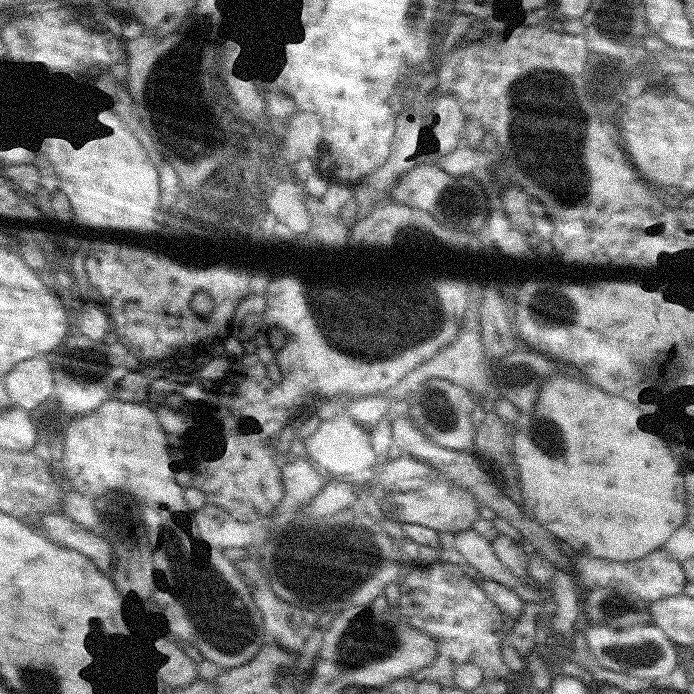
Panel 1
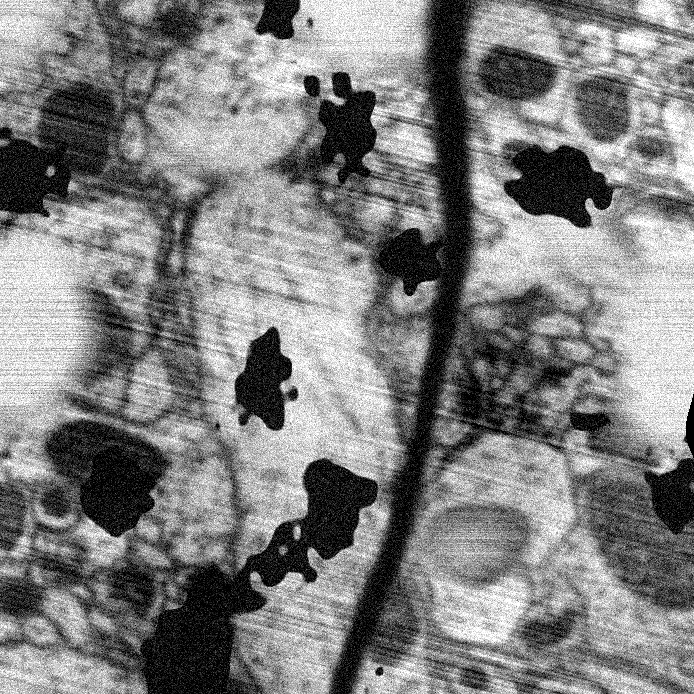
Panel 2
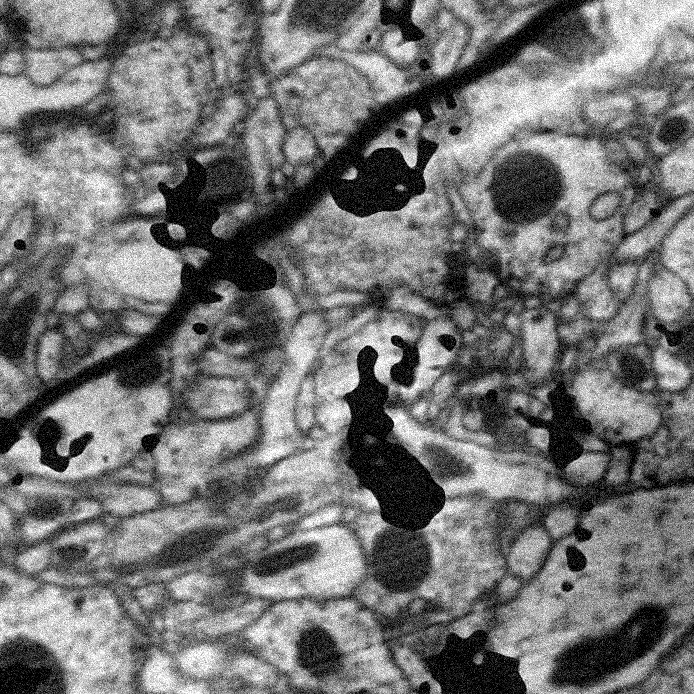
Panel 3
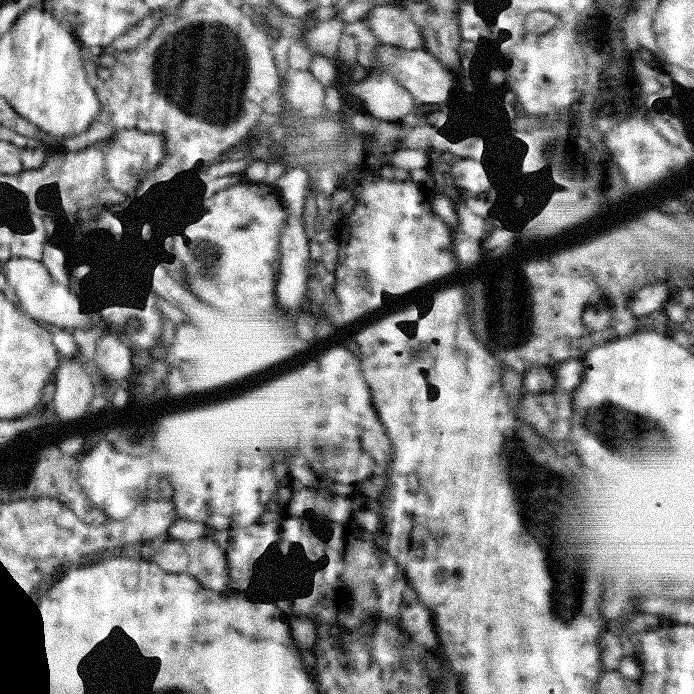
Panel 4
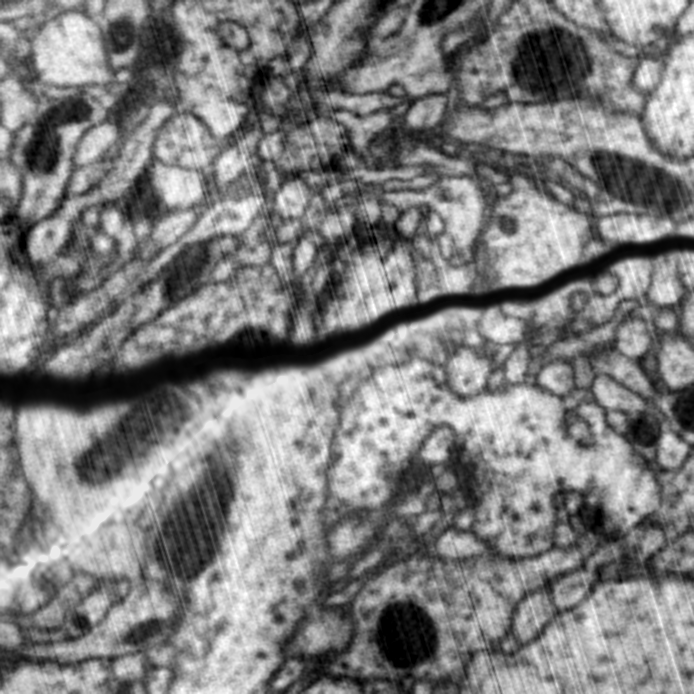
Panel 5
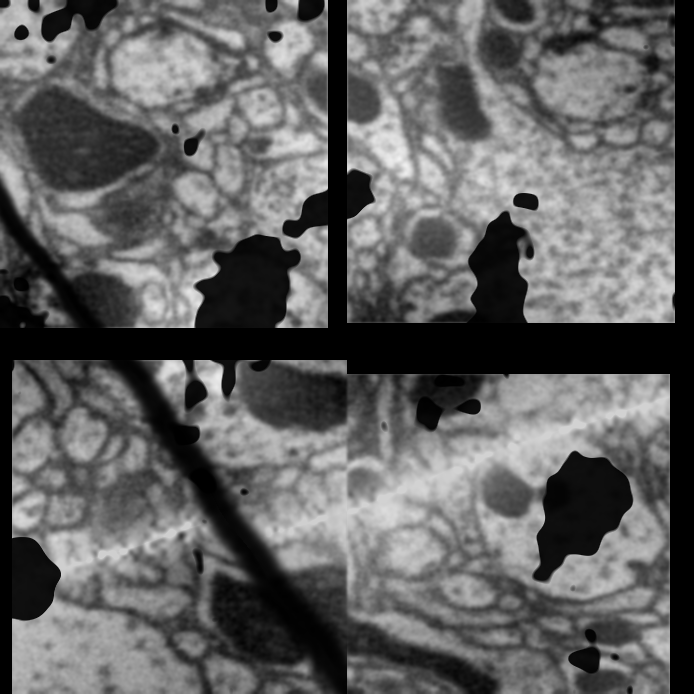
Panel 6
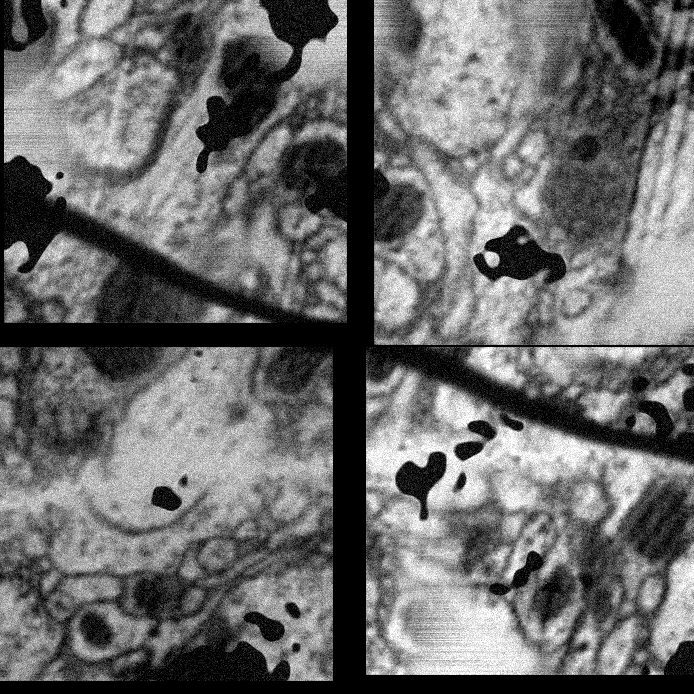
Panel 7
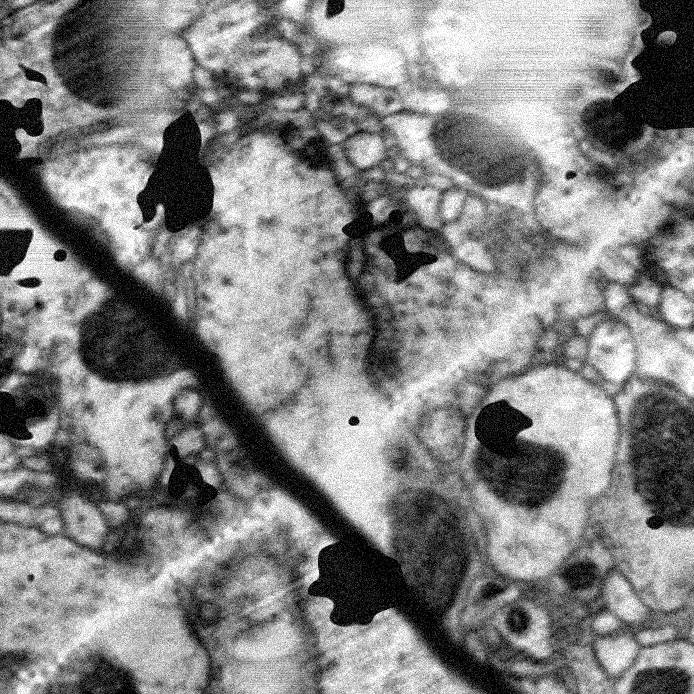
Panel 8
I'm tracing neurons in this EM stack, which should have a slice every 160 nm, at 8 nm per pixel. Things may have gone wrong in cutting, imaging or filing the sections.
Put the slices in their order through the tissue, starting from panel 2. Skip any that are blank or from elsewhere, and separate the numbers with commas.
2, 8, 4, 5, 3, 6, 1, 7

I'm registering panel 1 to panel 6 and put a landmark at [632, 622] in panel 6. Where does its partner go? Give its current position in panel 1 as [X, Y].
[657, 597]

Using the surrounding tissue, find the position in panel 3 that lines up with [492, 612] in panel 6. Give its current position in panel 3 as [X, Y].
[166, 477]

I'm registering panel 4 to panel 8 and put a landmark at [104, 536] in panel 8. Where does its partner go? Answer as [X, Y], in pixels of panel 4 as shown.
[220, 563]

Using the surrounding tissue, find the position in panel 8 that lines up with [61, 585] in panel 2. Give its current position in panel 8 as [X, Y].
[71, 473]

